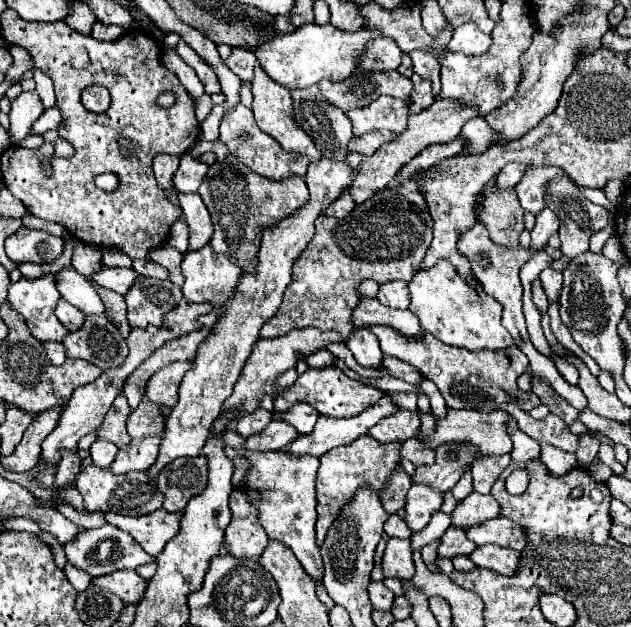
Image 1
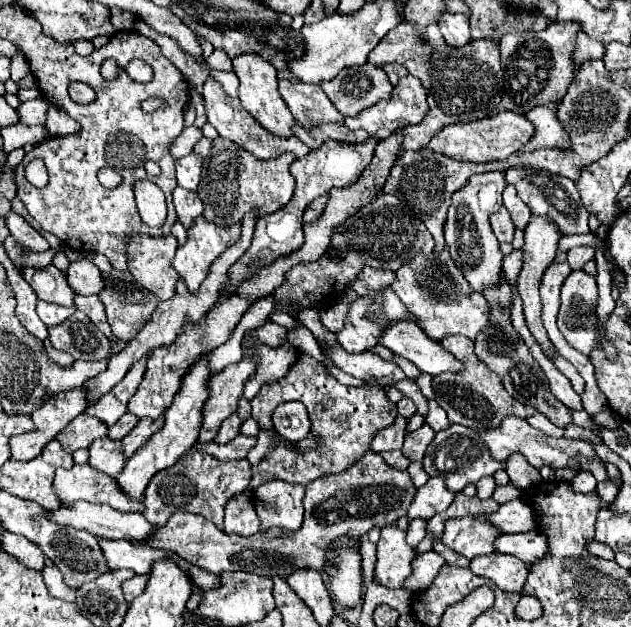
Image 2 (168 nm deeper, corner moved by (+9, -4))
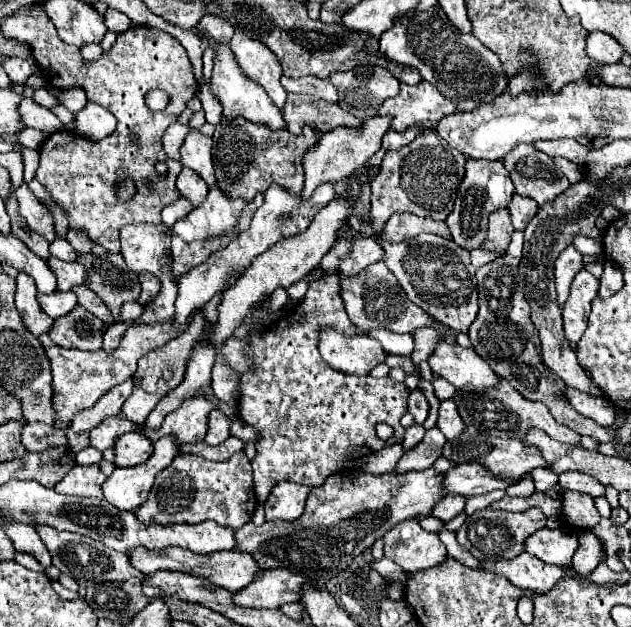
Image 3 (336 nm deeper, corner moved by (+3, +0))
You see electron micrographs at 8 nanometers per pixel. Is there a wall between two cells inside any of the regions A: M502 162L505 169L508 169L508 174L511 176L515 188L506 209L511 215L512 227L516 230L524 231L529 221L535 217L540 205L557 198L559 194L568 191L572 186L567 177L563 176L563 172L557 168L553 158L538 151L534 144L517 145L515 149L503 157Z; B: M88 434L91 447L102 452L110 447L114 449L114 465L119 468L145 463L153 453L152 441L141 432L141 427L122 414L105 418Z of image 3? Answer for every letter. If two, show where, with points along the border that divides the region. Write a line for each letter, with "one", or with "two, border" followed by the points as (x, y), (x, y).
A: two, border (515, 192), (532, 198), (539, 206)
B: two, border (140, 430), (131, 430), (120, 434), (113, 441), (112, 447)

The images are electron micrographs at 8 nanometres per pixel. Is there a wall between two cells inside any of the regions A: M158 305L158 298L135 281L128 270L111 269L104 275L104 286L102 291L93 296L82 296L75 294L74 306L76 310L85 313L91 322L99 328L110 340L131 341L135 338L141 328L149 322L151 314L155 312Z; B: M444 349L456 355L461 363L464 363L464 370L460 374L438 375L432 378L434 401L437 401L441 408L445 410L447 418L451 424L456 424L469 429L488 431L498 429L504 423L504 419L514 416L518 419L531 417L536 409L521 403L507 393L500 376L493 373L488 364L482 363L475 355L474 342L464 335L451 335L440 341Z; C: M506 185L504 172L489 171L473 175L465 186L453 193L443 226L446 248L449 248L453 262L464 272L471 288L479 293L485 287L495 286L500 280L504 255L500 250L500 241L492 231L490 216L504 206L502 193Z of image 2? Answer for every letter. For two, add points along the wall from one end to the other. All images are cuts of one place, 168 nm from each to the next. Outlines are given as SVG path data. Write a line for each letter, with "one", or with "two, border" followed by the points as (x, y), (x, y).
A: two, border (97, 295), (104, 307), (110, 331), (115, 338)
B: one
C: one

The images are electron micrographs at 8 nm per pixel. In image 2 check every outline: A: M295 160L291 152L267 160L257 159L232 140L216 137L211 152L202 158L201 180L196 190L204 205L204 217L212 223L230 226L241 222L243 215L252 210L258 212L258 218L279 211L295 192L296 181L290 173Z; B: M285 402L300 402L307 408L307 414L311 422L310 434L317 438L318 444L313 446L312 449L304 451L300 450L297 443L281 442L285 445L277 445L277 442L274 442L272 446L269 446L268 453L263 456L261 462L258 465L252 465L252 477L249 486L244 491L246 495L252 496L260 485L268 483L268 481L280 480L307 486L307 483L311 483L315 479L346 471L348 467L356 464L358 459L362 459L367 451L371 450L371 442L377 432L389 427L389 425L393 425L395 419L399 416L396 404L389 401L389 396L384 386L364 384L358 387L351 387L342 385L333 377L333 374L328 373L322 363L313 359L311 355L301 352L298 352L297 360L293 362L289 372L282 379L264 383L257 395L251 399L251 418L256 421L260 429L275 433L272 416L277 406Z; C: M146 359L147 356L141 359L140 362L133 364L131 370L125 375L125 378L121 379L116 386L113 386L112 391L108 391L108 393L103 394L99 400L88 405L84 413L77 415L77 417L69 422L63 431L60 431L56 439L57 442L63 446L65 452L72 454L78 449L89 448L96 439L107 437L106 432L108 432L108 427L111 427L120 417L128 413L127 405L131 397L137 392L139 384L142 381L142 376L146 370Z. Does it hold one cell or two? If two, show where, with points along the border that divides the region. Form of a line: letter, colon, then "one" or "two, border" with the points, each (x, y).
A: one
B: one
C: two, border (83, 414), (98, 418), (108, 426)

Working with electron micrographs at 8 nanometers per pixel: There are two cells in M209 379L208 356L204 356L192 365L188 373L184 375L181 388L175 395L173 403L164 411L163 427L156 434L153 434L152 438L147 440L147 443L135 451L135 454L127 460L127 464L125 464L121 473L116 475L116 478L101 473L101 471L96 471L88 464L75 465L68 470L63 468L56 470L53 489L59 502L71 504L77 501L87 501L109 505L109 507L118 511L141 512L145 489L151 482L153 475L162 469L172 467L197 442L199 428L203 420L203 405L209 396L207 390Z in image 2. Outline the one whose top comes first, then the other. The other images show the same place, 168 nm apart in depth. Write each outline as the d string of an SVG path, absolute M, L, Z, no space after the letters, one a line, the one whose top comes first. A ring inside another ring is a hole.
M204 356L192 365L188 373L184 375L181 388L175 395L173 403L164 411L163 427L156 434L153 434L147 443L135 451L135 454L127 460L121 473L116 475L115 482L122 494L134 501L143 500L145 489L151 482L153 475L162 469L172 467L181 456L185 455L185 452L193 448L193 444L197 442L199 428L203 420L203 405L209 396L207 390L209 379L208 356Z
M88 464L75 465L65 470L60 468L55 472L53 489L59 502L65 504L87 501L89 503L109 505L118 511L141 512L143 500L134 501L122 494L121 489L110 477Z

